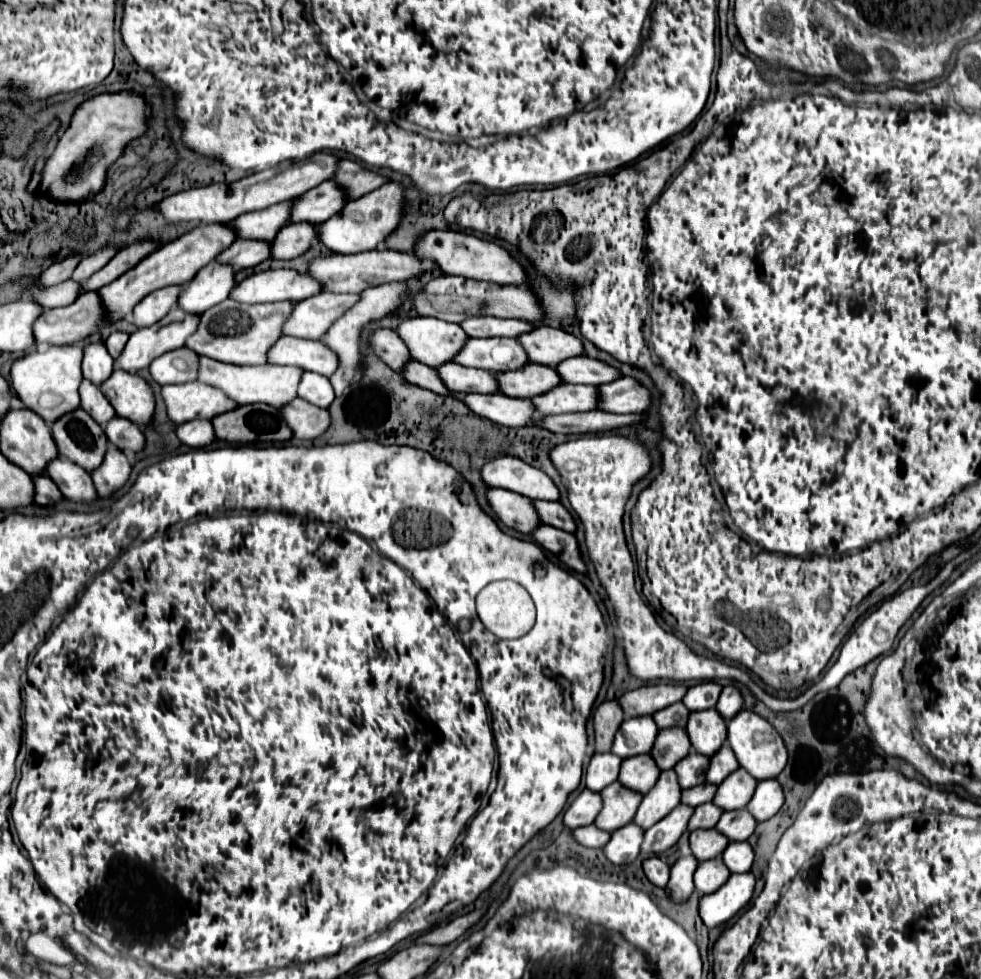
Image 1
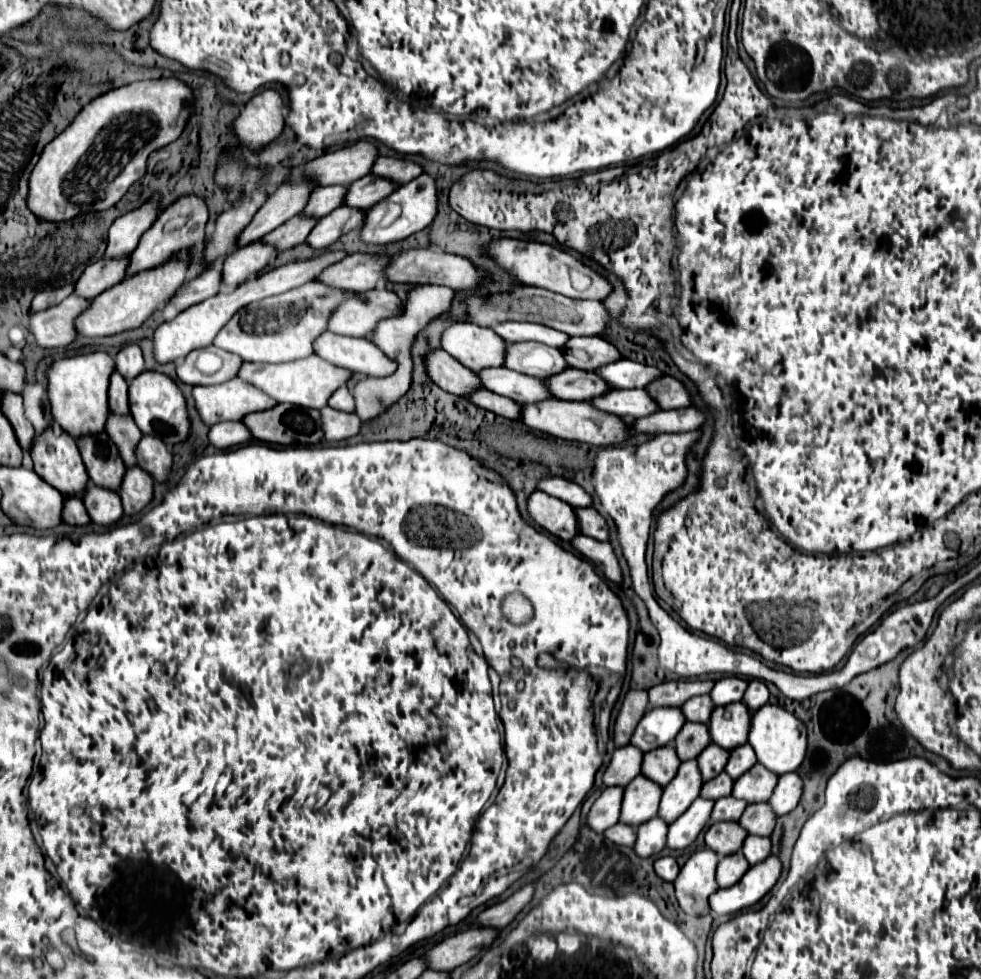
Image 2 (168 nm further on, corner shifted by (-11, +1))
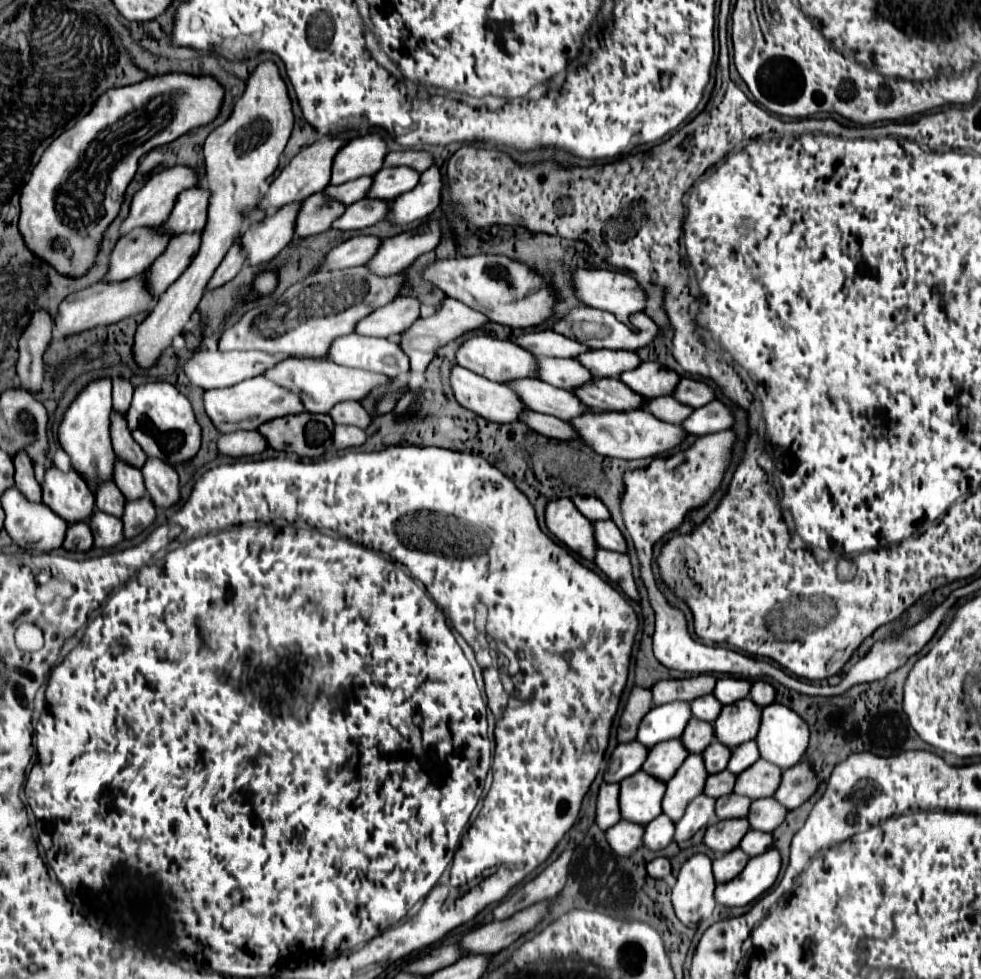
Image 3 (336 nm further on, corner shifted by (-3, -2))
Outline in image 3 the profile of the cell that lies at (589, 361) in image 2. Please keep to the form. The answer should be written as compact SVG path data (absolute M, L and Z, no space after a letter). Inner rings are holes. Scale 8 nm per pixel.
M592 350L578 360L594 374L594 378L618 378L618 374L634 370L642 362L636 352L628 350Z

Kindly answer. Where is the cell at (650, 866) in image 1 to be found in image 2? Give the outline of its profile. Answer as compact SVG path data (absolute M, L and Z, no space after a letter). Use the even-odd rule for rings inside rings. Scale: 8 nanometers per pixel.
M662 857L662 859L656 859L654 869L656 869L656 875L658 875L660 879L670 881L670 883L676 879L676 875L678 875L678 871L680 871L680 867L678 867L678 863L676 863L674 857Z

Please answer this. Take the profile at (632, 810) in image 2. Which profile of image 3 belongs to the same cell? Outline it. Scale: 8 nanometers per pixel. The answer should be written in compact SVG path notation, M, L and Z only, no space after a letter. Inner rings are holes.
M644 770L620 782L620 810L622 818L646 826L662 812L662 796L666 782L648 776Z

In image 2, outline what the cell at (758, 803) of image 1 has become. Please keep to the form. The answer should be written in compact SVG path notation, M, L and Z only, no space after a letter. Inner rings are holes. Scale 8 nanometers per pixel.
M788 773L778 779L778 785L774 787L774 793L768 799L768 805L780 817L780 815L790 813L798 805L800 795L802 795L800 777L796 773Z

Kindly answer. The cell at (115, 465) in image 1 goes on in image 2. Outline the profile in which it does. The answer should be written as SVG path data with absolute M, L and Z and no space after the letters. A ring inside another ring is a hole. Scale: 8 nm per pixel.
M140 465L128 467L118 489L118 495L124 505L124 513L134 515L142 511L152 499L152 487L154 487L154 479Z

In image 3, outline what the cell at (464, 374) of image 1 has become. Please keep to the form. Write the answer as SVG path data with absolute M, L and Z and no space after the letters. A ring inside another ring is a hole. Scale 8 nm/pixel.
M524 378L520 382L508 382L508 386L512 386L512 390L516 390L516 392L520 392L520 398L534 412L552 414L552 416L564 418L564 420L572 420L586 412L592 412L590 406L582 404L574 392L560 390L556 386L548 386L542 380Z

